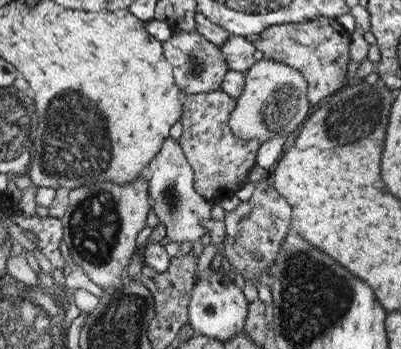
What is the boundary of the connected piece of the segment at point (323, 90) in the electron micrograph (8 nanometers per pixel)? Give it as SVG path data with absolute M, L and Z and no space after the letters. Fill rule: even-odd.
M318 16L298 24L278 24L266 27L259 35L251 38L251 44L258 57L276 60L298 70L302 78L306 80L306 100L308 104L313 105L352 82L346 79L349 40L349 32L340 24L326 16Z

